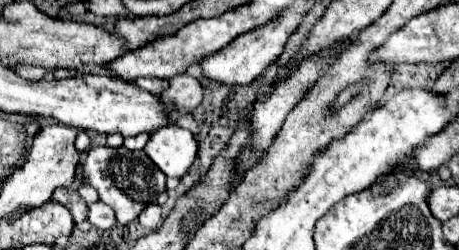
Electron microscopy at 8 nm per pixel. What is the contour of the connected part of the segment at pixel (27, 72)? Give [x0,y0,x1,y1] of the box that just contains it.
[16,65,46,81]

